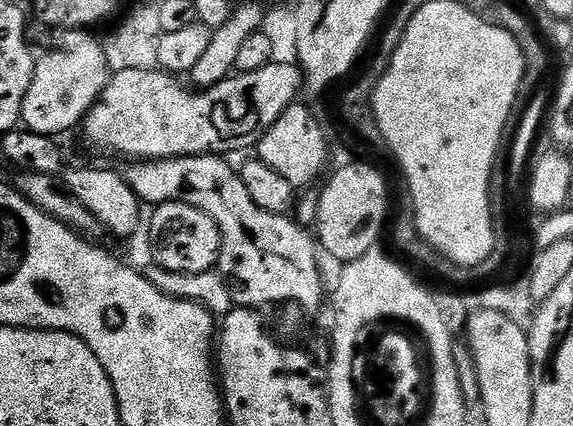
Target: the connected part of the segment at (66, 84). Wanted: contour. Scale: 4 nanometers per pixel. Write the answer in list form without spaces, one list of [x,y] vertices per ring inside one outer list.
[[[98,40],[80,41],[77,45],[68,45],[65,49],[56,49],[53,53],[42,56],[36,62],[36,70],[32,76],[30,87],[26,91],[24,100],[24,112],[22,114],[22,125],[27,132],[37,133],[55,138],[56,133],[64,133],[81,124],[85,115],[91,111],[100,100],[102,91],[108,86],[110,70],[107,63],[107,56],[104,54],[104,46]]]

